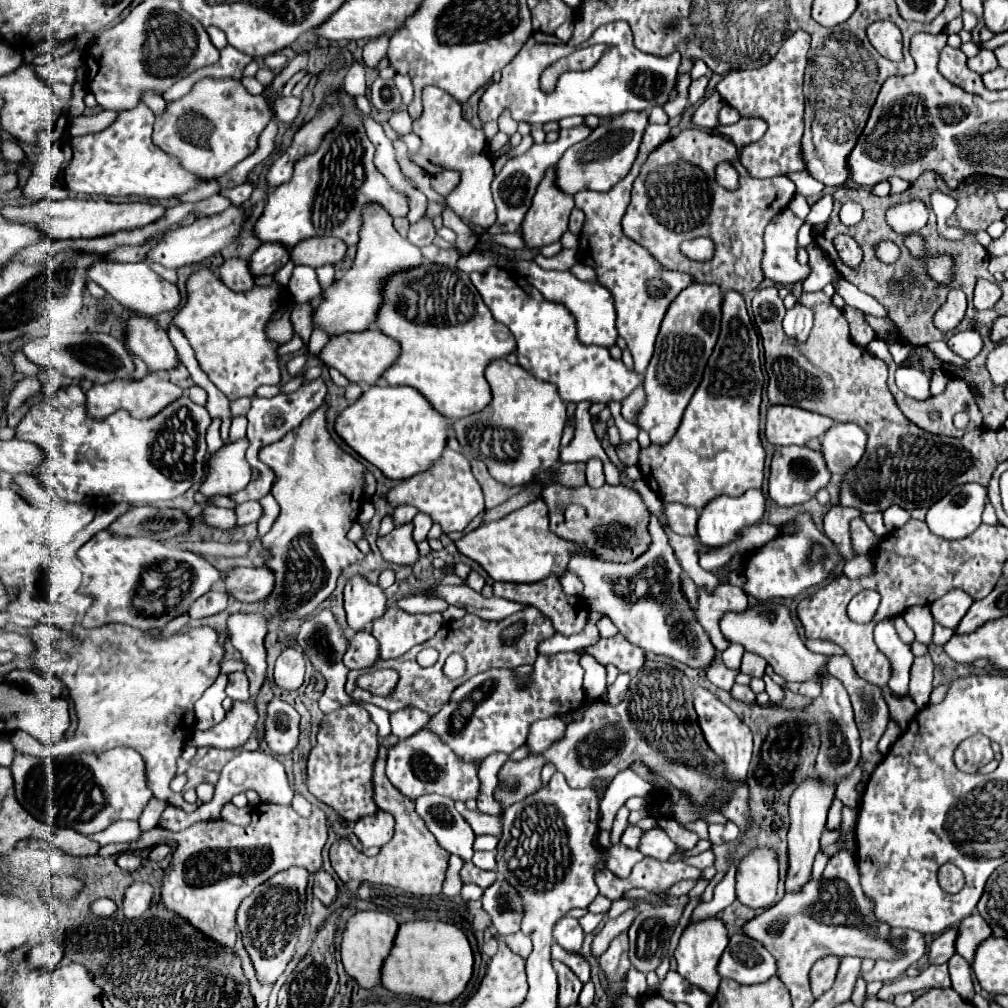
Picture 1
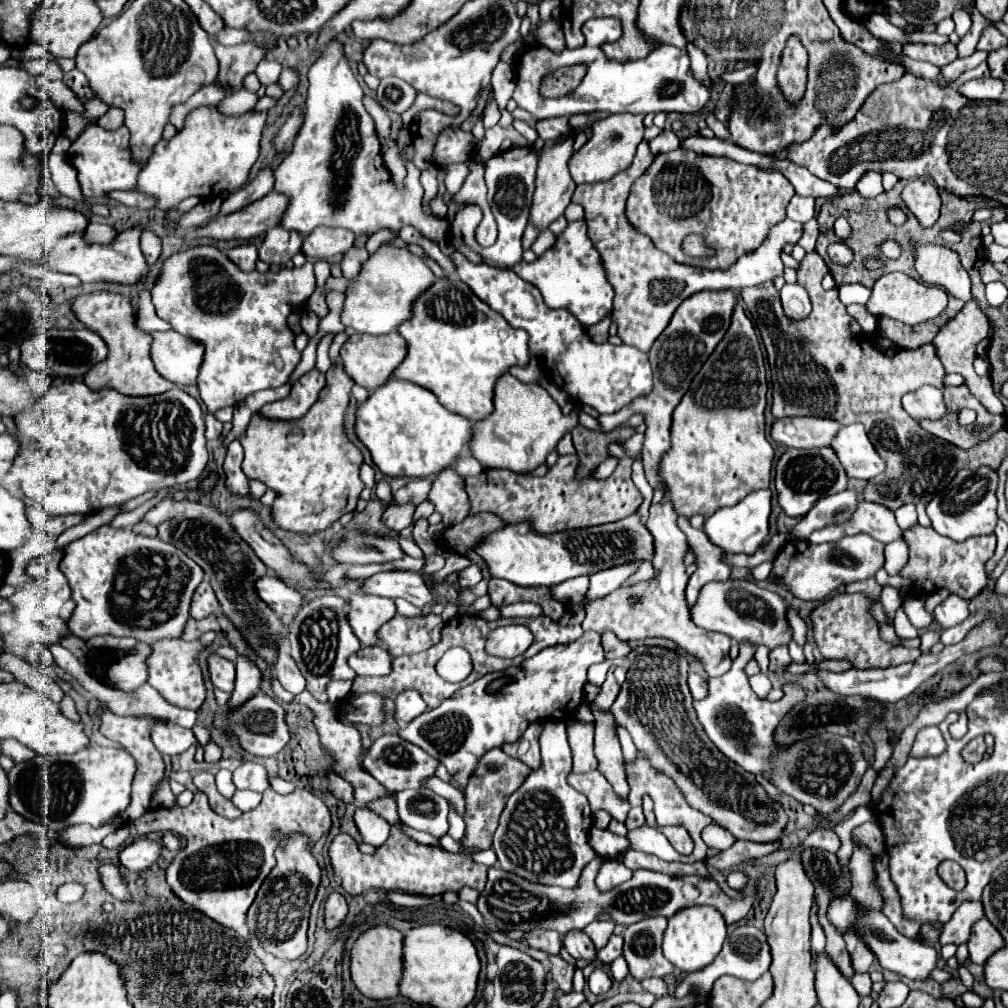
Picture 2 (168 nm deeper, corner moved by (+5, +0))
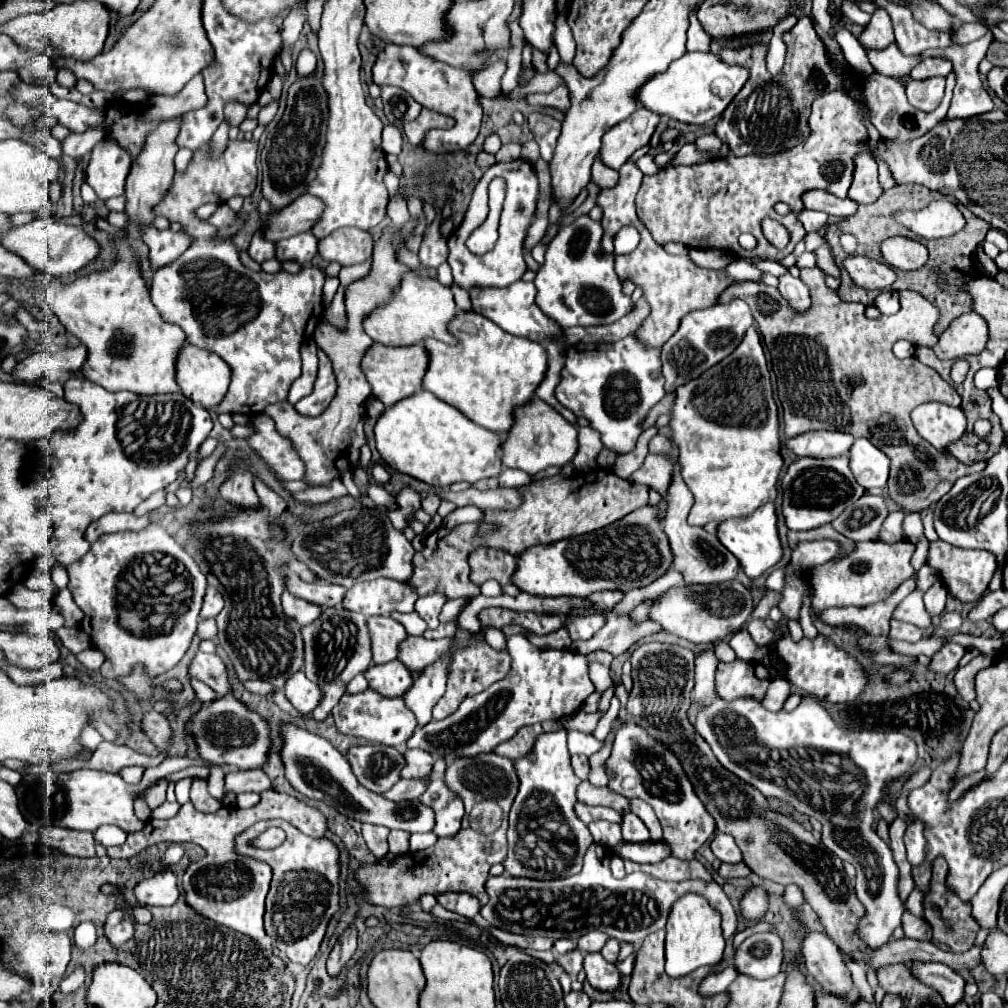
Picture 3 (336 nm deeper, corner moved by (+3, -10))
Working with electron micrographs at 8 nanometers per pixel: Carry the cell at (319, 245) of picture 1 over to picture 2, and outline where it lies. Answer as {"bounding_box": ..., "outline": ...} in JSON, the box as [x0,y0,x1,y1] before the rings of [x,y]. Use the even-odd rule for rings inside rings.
{"bounding_box":[301,229,355,259],"outline":[[[315,229],[305,241],[301,253],[313,259],[333,259],[343,255],[355,241],[355,235],[347,229]]]}

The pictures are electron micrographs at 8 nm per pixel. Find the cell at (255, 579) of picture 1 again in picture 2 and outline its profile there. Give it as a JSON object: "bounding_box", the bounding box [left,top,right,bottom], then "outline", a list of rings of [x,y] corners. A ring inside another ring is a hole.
{"bounding_box":[255,573,301,615],"outline":[[[265,573],[263,577],[259,577],[259,581],[255,581],[255,591],[277,615],[295,615],[301,607],[301,595],[289,589],[273,573]]]}

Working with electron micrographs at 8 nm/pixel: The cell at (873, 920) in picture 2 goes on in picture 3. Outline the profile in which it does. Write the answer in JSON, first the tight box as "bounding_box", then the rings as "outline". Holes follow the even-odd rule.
{"bounding_box":[911,963,967,1007],"outline":[[[911,963],[913,975],[925,985],[939,991],[949,1007],[955,1007],[965,997],[967,981],[943,963]]]}

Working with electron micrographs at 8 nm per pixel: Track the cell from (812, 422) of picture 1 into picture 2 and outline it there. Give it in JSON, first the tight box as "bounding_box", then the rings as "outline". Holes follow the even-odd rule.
{"bounding_box":[771,417,839,449],"outline":[[[785,417],[771,425],[771,439],[795,449],[815,449],[831,443],[839,431],[839,423],[819,417]]]}

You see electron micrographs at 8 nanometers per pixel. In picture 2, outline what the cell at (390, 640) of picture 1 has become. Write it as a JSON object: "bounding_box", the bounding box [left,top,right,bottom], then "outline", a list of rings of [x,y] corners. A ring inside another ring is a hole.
{"bounding_box":[379,615,445,657],"outline":[[[395,615],[383,629],[379,629],[379,641],[391,653],[391,657],[421,653],[439,641],[439,633],[445,621],[439,615],[403,617]]]}

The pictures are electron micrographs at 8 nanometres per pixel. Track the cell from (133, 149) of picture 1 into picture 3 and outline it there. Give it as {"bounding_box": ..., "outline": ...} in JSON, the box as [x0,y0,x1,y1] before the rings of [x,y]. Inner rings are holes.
{"bounding_box":[87,141,131,199],"outline":[[[101,141],[91,151],[87,165],[87,183],[99,199],[123,195],[125,179],[131,169],[131,157],[113,141]]]}

